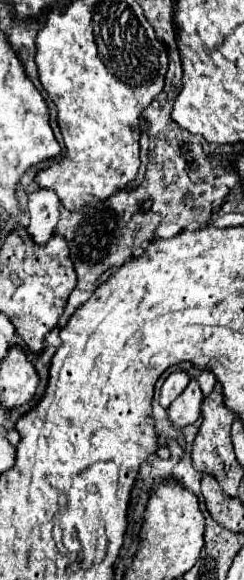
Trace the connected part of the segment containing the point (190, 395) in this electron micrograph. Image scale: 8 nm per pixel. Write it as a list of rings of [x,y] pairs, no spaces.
[[[194,378],[188,384],[188,388],[182,392],[182,396],[176,398],[174,404],[168,408],[168,416],[178,426],[194,424],[202,412],[202,402],[204,402],[204,394],[200,390],[200,382]]]

